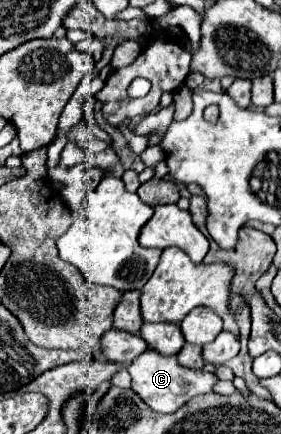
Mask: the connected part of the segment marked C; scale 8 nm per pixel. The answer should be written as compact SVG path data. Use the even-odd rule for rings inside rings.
M147 349L143 355L133 359L127 365L127 371L133 381L133 391L157 413L175 413L191 397L213 391L217 377L203 369L187 369L177 363L175 355L159 355L153 349Z

